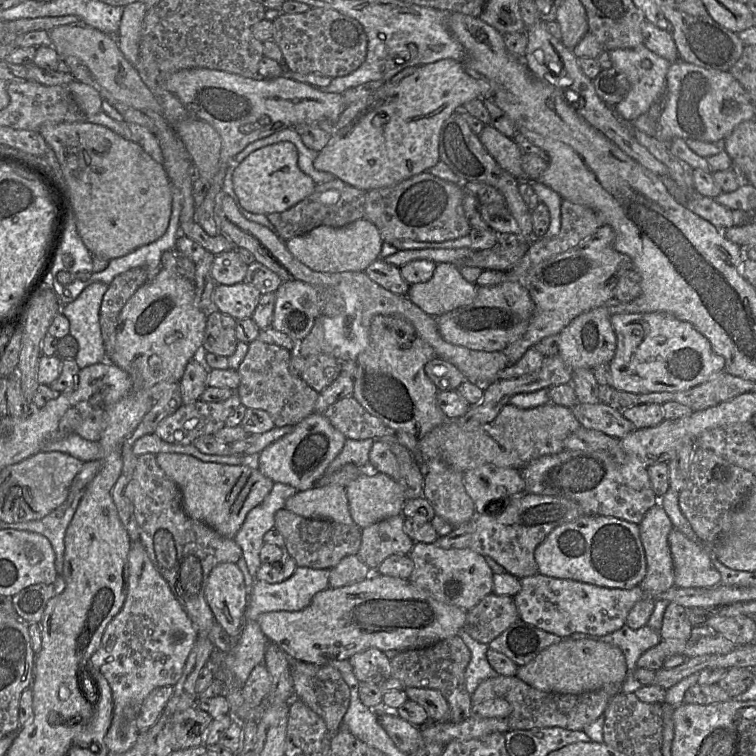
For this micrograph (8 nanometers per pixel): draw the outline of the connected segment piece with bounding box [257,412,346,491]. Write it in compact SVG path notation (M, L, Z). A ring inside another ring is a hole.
M313 412L294 425L294 429L279 438L257 456L257 469L274 483L283 483L304 491L315 486L327 466L342 450L346 437L335 429L323 413Z

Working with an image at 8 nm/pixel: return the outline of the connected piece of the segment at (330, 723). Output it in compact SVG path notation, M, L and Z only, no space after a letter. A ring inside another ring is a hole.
M290 660L290 673L293 682L294 696L324 721L331 735L343 725L343 718L350 704L350 689L341 674L330 664L312 664Z

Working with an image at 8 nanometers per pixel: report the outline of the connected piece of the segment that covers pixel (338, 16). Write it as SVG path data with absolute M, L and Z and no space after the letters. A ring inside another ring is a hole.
M310 7L306 12L280 13L269 19L274 25L273 40L292 72L335 78L352 73L365 61L368 41L362 25L336 10Z

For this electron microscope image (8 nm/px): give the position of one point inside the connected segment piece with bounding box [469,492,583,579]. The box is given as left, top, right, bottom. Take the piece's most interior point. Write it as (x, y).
(515, 527)

